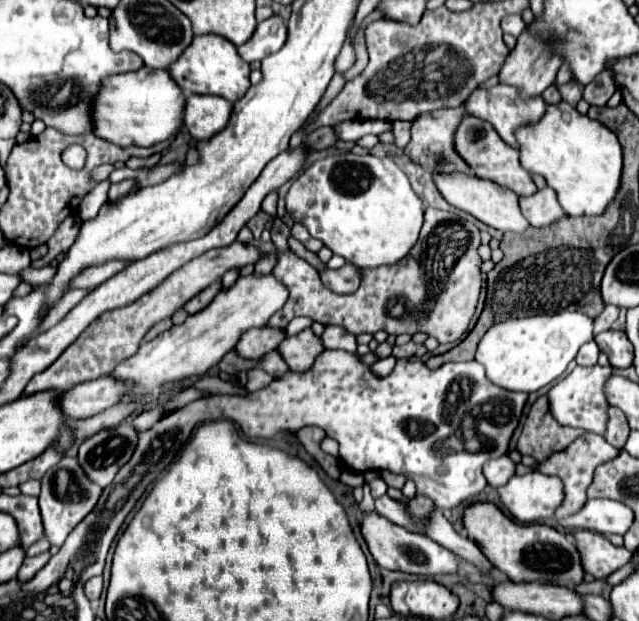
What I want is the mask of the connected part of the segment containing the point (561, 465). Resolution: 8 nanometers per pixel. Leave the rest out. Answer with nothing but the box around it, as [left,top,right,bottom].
[537,433,619,519]

